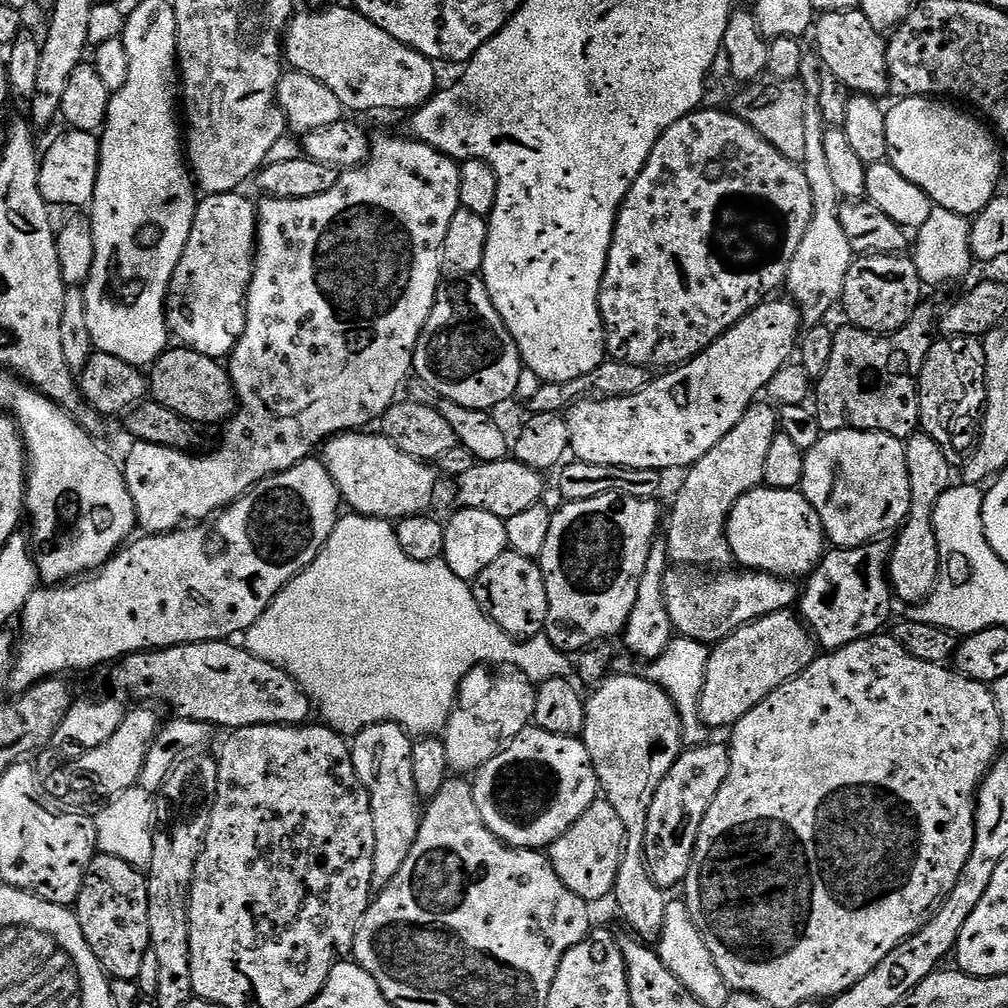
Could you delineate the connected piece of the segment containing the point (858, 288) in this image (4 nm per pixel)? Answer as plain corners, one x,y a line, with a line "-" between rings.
857,255
846,274
842,309
848,315
847,323
873,334
897,332
911,320
922,302
922,281
916,261
911,255
895,256

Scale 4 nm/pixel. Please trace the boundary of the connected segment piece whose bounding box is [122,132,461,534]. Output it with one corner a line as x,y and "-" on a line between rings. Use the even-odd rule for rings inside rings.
380,132
377,136
373,135
370,140
370,155
367,160
358,168
349,168
339,173
336,185
330,190
326,190
326,194
318,194
314,198
302,198
301,200
277,200
275,198
264,198
259,201
258,211
256,214
256,265
252,271
252,281
248,287
248,303
246,305
246,326
242,338
234,346
231,356
227,357
226,367
228,376
232,380
232,388
236,391
236,399
239,407
232,413
230,419
223,425
224,437
220,440
220,445
213,452
208,452
205,456
192,456
191,451
181,450
179,448
167,448
166,446
154,446
153,444
133,443
132,449
128,452
128,457
122,460
124,477
128,483
134,504
136,506
136,517
138,524
145,533
159,534
162,532
174,532
178,528
183,528
189,522
204,522
209,518
215,517
217,514
230,508
232,503
240,496
244,496
258,482
262,482
266,478
270,478
274,474
278,474
282,470
290,470
290,466
301,464
304,460
309,459
313,455
312,447
323,445
329,438
340,435
341,432
354,432
364,430
369,427
371,420
379,421
384,415
384,411
389,408
392,403
401,395
400,387
404,384
404,379
410,376
413,371
412,355
416,352
416,343
422,334
422,330
426,326
426,322
430,318
430,310
436,301
436,294
442,287
442,279
440,280
440,272
444,268
444,243
446,242
446,230
450,230
450,218
454,218
454,214
460,209
460,164
449,153
440,152
437,148
432,148
426,142
422,142
418,138
412,140
403,140
400,136
391,136
388,132

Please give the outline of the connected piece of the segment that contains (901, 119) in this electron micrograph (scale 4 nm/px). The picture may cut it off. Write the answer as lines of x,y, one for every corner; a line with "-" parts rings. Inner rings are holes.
905,96
895,102
897,104
892,109
889,107
886,112
886,142
888,160
898,170
898,174
902,174
902,178
910,178
914,186
918,186
932,199
935,207
944,207
967,218
981,212
993,196
997,195
999,188
996,187
1000,184
1001,145
990,131
989,125
979,124
971,111
940,98

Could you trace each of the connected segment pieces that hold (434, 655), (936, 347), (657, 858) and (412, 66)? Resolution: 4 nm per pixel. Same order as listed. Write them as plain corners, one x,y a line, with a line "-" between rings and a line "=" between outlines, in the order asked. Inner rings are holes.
344,514
336,521
336,529
330,534
326,546
314,558
314,562
306,570
302,570
292,579
282,591
270,602
270,606
250,626
246,633
246,647
258,658
286,670
298,682
298,686
306,693
308,699
318,709
319,719
327,727
334,729
345,738
351,738
356,733
366,730
366,726
374,726
382,722
400,724
412,734
440,734
448,727
448,719
452,717
452,710
456,706
456,695
460,693
460,683
466,674
477,666
507,666
523,675
523,677
539,686
545,684
555,676
567,677
570,672
570,660
548,640
547,635
533,636
530,640
517,640
516,637
506,634
493,622
476,600
476,593
469,581
463,580
454,574
443,559
434,562
414,562
414,558
406,558
402,546
398,546
395,527
387,520
377,520
375,516
361,516
359,514
=
970,336
937,339
930,346
920,371
920,406
926,410
926,432
949,458
967,457
980,442
986,390
984,345
=
705,742
685,747
674,766
670,766
666,778
662,778
654,794
654,802
650,802
650,818
644,843
648,869
660,888
671,890
675,884
676,887
683,885
688,879
696,853
698,830
702,830
706,810
710,810
718,790
722,790
722,782
726,782
729,770
728,748
725,745
=
328,6
323,10
304,10
304,13
302,12
293,15
288,24
288,31
284,33
284,54
287,63
295,71
310,74
310,78
318,78
318,82
330,86
330,90
337,96
338,102
349,113
372,112
375,108
419,110
423,104
429,103
436,95
438,91
437,65
418,50
398,42
398,38
390,38
390,34
386,34
386,30
374,26
374,22
370,22
370,18
366,18
355,8

